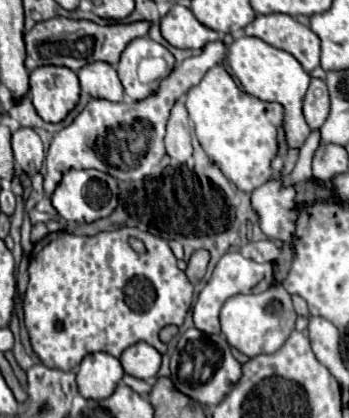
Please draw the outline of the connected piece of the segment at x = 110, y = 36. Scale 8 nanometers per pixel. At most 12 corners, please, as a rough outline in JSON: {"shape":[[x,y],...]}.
{"shape":[[53,17],[25,33],[25,67],[117,65],[149,21]]}

